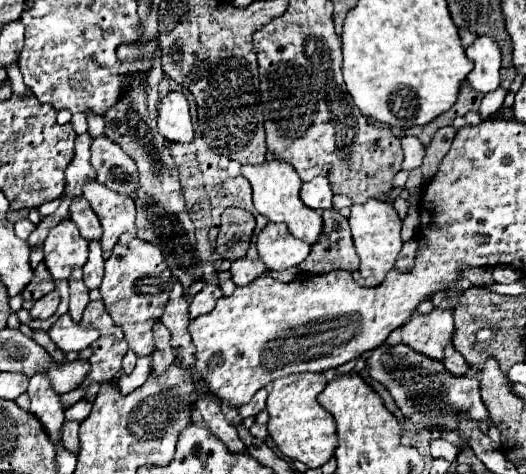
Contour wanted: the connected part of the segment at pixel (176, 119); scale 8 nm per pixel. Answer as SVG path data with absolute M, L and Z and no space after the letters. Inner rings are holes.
M171 92L161 100L159 134L171 142L191 142L195 138L189 102L183 92Z

